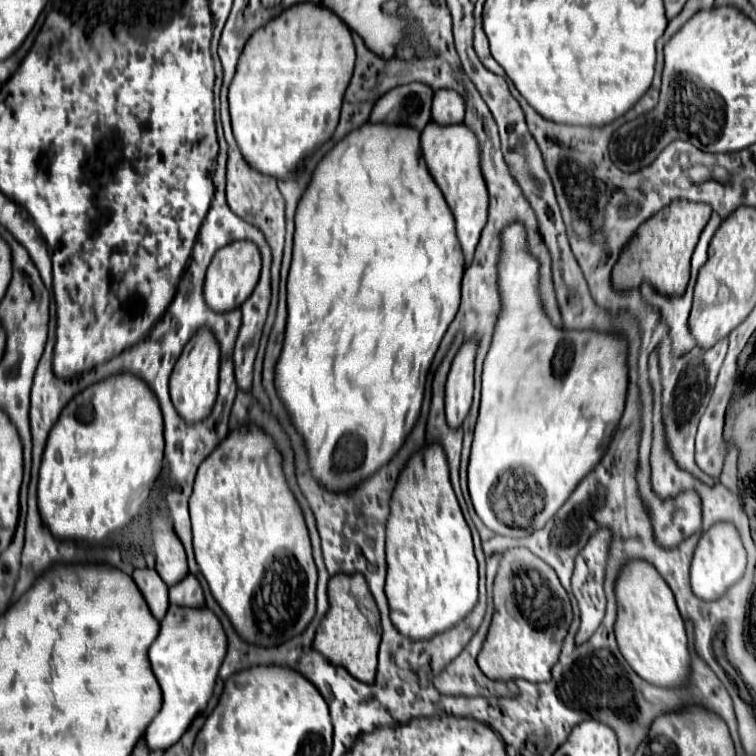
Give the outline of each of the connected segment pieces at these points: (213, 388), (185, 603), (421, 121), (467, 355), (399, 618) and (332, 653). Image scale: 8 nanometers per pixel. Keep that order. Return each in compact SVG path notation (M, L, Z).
M201 329L197 337L185 345L171 373L171 385L169 385L171 401L181 419L187 421L187 425L199 423L211 413L217 399L217 379L219 379L219 345L211 335L211 331Z
M187 575L183 581L169 587L169 603L179 607L193 607L193 609L203 607L205 599L199 581L193 575Z
M407 83L385 93L371 111L369 123L407 125L423 131L431 121L433 91L423 83Z
M475 341L461 345L459 353L453 359L447 387L445 387L445 415L451 429L459 429L471 409L473 401L473 359L475 359Z
M423 445L401 471L387 519L387 585L391 621L411 641L429 641L459 625L479 601L479 573L469 525L463 519L439 445Z
M335 575L329 581L329 611L325 613L313 649L329 659L335 667L345 667L355 679L371 685L377 673L377 649L381 641L379 609L371 597L363 575Z

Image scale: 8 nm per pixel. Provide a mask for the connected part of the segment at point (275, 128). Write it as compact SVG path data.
M313 3L295 5L277 19L269 21L263 29L251 35L239 59L237 73L229 87L229 111L233 135L239 151L257 173L273 179L291 179L299 163L331 139L337 123L343 93L351 81L355 65L355 45L349 27L329 9Z

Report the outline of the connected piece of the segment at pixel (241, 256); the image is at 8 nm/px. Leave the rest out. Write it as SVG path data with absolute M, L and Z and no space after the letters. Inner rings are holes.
M235 241L219 249L219 253L215 253L207 269L203 283L203 299L207 301L207 307L215 313L229 313L231 309L241 307L241 303L251 295L253 287L257 285L259 271L261 271L261 255L253 243Z

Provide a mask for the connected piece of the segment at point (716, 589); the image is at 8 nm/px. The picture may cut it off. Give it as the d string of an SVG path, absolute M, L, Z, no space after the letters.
M717 523L709 531L705 531L697 543L693 563L691 563L691 589L695 597L703 601L715 601L717 597L723 597L735 581L739 581L745 573L745 549L739 539L737 529L731 523Z

